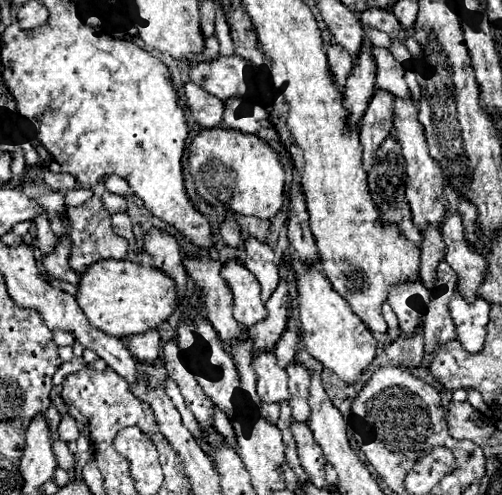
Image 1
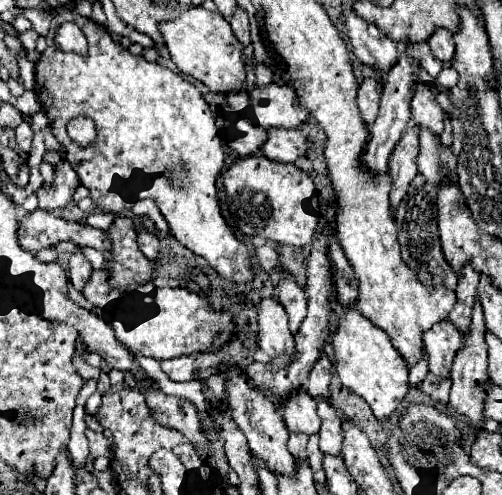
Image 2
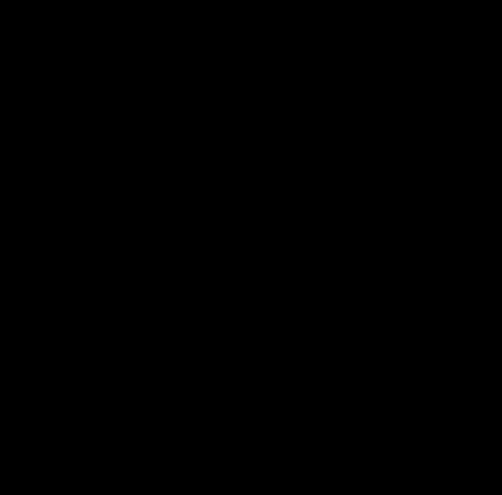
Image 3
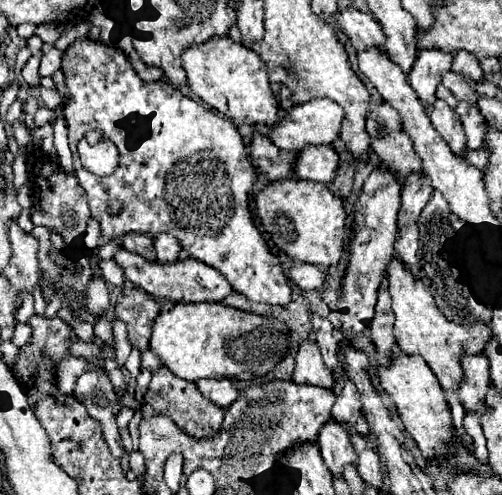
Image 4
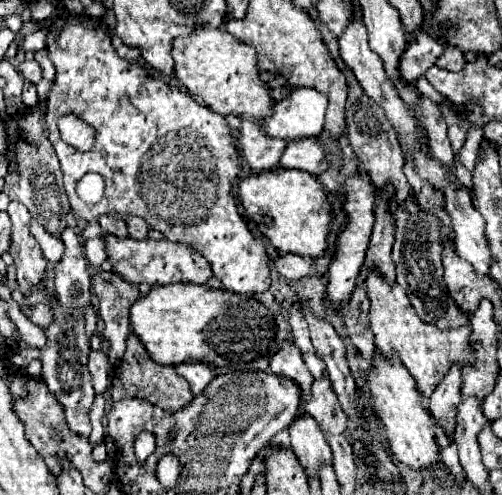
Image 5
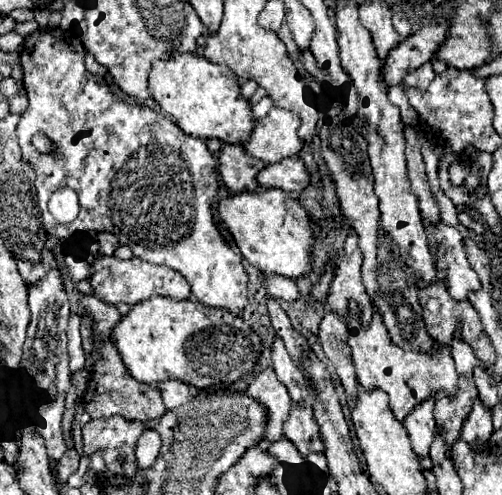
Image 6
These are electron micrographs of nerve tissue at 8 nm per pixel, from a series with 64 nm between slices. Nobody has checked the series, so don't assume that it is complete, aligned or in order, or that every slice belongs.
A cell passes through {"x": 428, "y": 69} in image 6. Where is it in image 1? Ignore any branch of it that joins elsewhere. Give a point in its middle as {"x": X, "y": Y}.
{"x": 406, "y": 9}

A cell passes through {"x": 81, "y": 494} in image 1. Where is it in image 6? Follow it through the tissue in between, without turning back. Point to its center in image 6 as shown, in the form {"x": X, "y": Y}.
{"x": 36, "y": 479}

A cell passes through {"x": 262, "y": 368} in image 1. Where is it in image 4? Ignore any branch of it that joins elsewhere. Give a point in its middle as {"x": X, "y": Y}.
{"x": 336, "y": 451}

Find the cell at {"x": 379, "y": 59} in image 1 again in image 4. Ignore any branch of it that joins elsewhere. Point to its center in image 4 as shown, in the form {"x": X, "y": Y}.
{"x": 444, "y": 117}

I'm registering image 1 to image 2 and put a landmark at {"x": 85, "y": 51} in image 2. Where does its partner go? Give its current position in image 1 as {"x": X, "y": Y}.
{"x": 51, "y": 29}

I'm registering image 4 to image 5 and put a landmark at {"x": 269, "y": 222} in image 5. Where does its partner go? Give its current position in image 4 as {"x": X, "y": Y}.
{"x": 291, "y": 236}

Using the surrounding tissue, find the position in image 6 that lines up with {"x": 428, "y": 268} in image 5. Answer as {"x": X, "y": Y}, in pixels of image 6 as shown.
{"x": 402, "y": 283}

